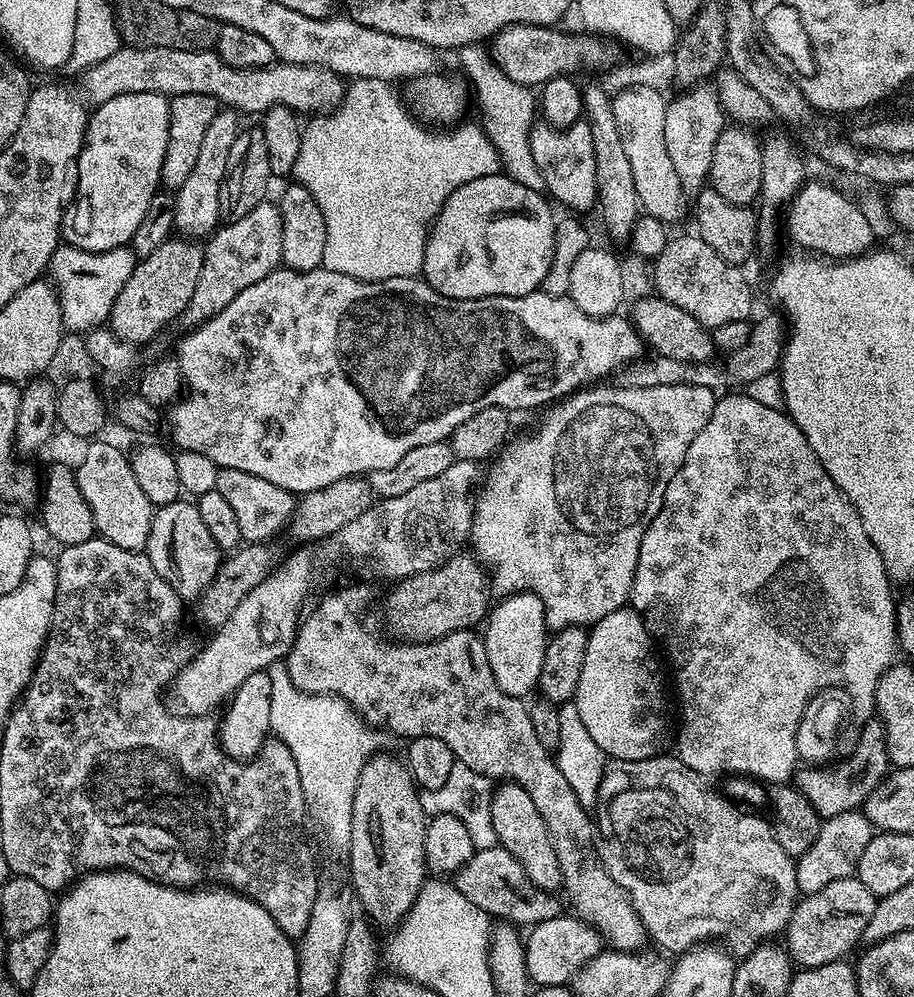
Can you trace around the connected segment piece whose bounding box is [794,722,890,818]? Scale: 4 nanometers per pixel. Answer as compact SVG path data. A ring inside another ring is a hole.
M868 722L863 727L849 760L844 760L841 764L832 762L827 766L804 766L795 773L794 787L808 799L812 809L821 818L857 811L890 771L884 726L880 722Z

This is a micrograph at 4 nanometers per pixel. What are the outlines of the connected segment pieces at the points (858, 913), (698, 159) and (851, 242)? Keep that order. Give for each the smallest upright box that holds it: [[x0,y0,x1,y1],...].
[[786,875,877,969],[666,86,726,194],[786,182,874,261]]

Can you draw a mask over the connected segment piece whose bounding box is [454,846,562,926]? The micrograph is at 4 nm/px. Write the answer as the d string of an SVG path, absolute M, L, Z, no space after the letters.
M499 846L476 851L470 862L466 862L466 866L462 866L454 873L454 883L456 889L469 902L474 902L474 906L478 906L478 910L500 922L531 926L559 916L562 912L559 902L556 901L557 897L534 886L534 882L526 878L526 870L522 870L518 858L514 858L510 850Z

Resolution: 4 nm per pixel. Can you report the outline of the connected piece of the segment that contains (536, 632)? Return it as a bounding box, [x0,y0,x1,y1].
[482,592,548,699]

